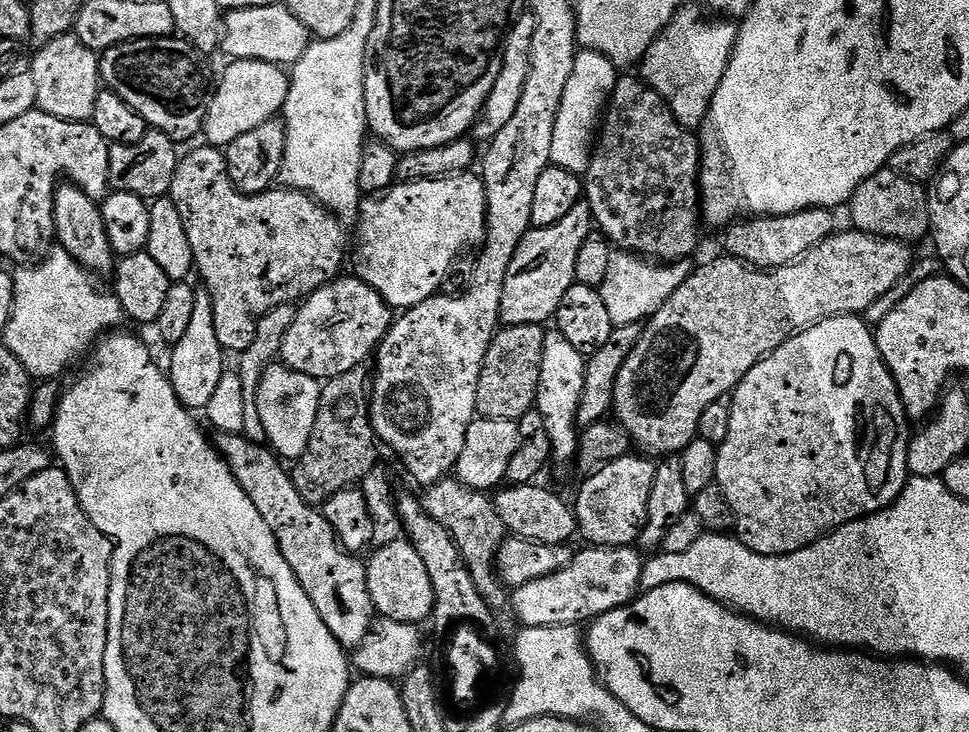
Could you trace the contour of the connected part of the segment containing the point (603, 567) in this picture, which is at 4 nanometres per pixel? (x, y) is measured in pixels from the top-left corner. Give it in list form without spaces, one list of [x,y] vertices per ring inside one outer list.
[[[584,546],[562,570],[515,589],[510,596],[511,611],[516,611],[519,623],[526,628],[562,628],[579,625],[579,620],[591,622],[610,610],[632,603],[641,591],[644,561],[645,557],[632,546]]]

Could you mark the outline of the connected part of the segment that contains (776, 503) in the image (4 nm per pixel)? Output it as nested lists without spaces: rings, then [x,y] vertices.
[[[859,315],[832,316],[828,320],[805,328],[803,332],[797,332],[786,342],[782,342],[778,350],[771,352],[764,360],[758,361],[750,370],[750,374],[742,378],[742,382],[731,393],[731,397],[730,434],[726,434],[726,442],[718,448],[715,484],[722,490],[722,494],[726,494],[726,502],[730,502],[730,510],[736,519],[735,535],[747,548],[754,550],[754,554],[785,556],[802,550],[815,540],[821,540],[827,532],[841,528],[843,524],[849,524],[851,520],[861,520],[864,516],[871,516],[873,512],[881,512],[883,508],[895,502],[910,479],[908,471],[910,421],[904,413],[904,404],[900,401],[898,386],[878,350],[873,329]]]

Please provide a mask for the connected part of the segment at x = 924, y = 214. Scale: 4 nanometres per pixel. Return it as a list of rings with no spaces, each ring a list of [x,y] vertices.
[[[886,167],[876,172],[858,186],[852,195],[850,209],[852,220],[857,229],[867,230],[871,236],[885,236],[891,240],[913,242],[929,235],[930,210],[928,209],[928,192],[925,185],[916,184],[910,178]]]

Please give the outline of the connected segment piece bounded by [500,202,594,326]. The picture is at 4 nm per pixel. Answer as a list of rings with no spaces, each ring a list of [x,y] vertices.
[[[581,202],[574,206],[574,210],[570,210],[570,214],[566,214],[566,218],[562,218],[562,222],[554,222],[554,226],[545,228],[532,228],[524,235],[518,250],[514,250],[510,270],[506,270],[500,303],[501,325],[544,326],[547,320],[549,323],[555,317],[558,306],[562,306],[562,298],[566,298],[566,290],[576,283],[574,266],[578,249],[593,230],[590,206]]]

